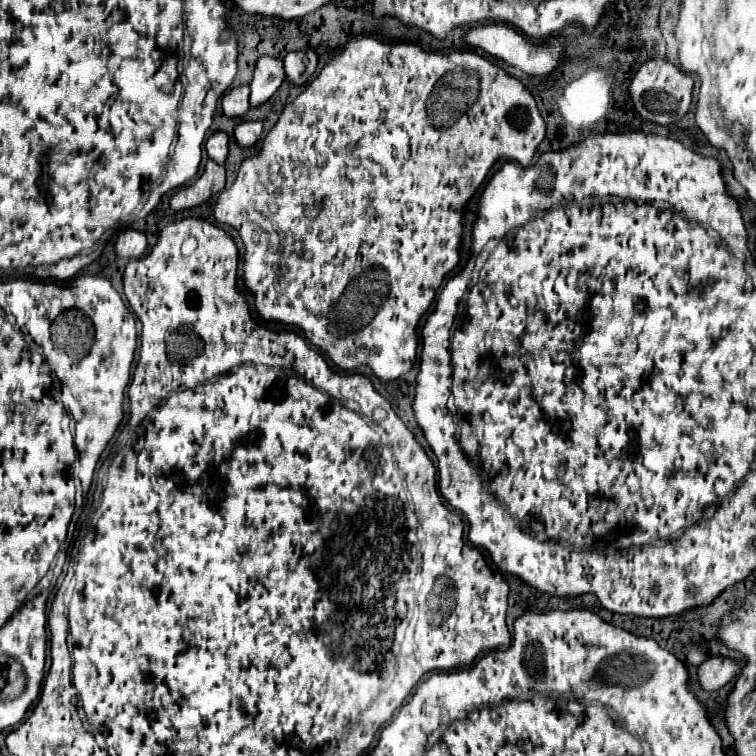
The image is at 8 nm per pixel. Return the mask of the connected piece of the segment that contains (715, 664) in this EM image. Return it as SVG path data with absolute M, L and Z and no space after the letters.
M708 657L698 665L698 683L704 691L718 691L736 677L738 665L726 657Z

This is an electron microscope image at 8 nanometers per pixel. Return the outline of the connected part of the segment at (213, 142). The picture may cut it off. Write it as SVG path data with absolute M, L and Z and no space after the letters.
M216 131L208 141L206 141L206 153L210 159L214 159L216 163L222 163L226 161L226 155L228 155L228 135L224 131Z

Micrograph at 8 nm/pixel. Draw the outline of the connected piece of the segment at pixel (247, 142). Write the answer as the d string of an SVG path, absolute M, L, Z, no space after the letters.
M244 121L234 127L234 137L240 147L250 147L258 141L262 135L262 123L260 121Z

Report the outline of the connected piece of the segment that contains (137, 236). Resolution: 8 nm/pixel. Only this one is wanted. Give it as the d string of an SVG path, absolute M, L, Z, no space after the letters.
M126 229L116 239L116 255L122 259L142 257L146 251L146 235L136 229Z

